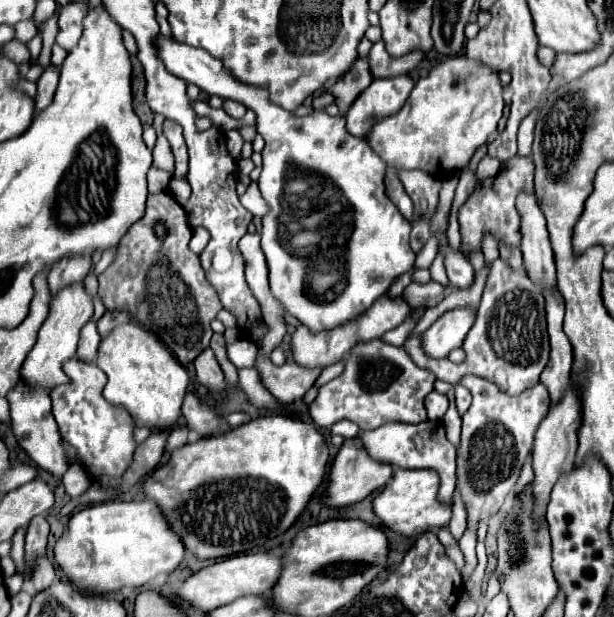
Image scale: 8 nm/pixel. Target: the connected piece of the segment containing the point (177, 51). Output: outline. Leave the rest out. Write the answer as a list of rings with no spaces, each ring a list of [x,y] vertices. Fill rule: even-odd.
[[[158,36],[158,54],[166,64],[168,72],[174,76],[196,84],[206,94],[218,94],[224,100],[242,102],[248,110],[256,114],[256,130],[264,138],[266,146],[262,150],[264,168],[258,180],[262,198],[270,204],[270,214],[262,220],[262,252],[266,256],[270,290],[276,300],[298,318],[310,332],[322,332],[336,328],[358,314],[366,312],[380,296],[384,296],[390,284],[404,272],[414,268],[416,254],[410,248],[410,222],[398,212],[384,190],[386,162],[370,148],[368,140],[348,134],[344,116],[328,116],[322,110],[298,118],[270,100],[266,88],[244,84],[222,64],[222,60],[212,58],[202,48],[190,48],[172,38]],[[292,172],[300,176],[316,190],[320,182],[320,192],[344,196],[352,212],[352,234],[342,246],[346,264],[308,264],[304,258],[292,256],[280,240],[280,230],[288,228],[290,222],[280,222],[282,218],[282,198],[284,188]]]

